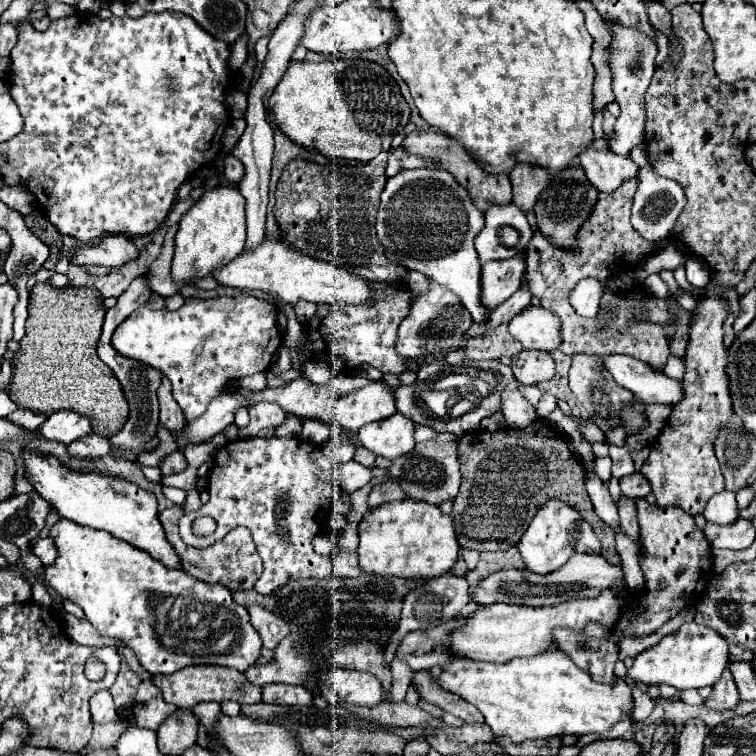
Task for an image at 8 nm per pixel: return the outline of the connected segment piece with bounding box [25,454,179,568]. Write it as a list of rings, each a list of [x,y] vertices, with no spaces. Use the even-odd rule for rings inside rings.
[[[25,454],[25,464],[29,482],[59,512],[61,518],[95,530],[107,530],[109,534],[133,544],[135,548],[147,550],[161,564],[179,568],[179,556],[175,556],[175,550],[171,548],[171,542],[167,540],[163,526],[159,524],[155,494],[107,474],[67,470],[55,458]]]

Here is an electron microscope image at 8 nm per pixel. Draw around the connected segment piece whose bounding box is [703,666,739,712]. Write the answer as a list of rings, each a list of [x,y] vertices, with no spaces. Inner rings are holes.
[[[729,666],[723,670],[723,676],[719,678],[719,682],[713,684],[713,692],[707,698],[707,702],[703,704],[709,710],[717,710],[717,712],[727,712],[733,710],[739,704],[739,692],[735,688],[733,676]]]

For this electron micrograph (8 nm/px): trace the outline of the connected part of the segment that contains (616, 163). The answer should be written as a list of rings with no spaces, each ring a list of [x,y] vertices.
[[[605,138],[595,140],[591,148],[579,156],[579,162],[587,180],[591,180],[599,192],[613,192],[625,180],[637,178],[639,174],[639,166],[611,152]]]

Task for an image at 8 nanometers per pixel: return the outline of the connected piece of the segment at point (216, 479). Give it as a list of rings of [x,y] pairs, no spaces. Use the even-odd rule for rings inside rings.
[[[239,438],[231,440],[229,444],[221,446],[213,470],[209,474],[209,486],[207,492],[211,494],[209,502],[203,504],[197,512],[185,514],[179,518],[179,534],[181,538],[195,546],[195,548],[207,548],[211,544],[220,541],[233,530],[235,526],[249,528],[257,552],[263,558],[263,574],[255,584],[255,590],[259,594],[271,594],[289,580],[301,580],[301,578],[329,578],[333,574],[343,578],[355,578],[361,574],[357,566],[357,552],[339,552],[335,556],[321,556],[313,550],[313,538],[321,532],[323,520],[333,512],[335,498],[337,498],[337,486],[335,486],[335,464],[323,454],[323,450],[303,438]],[[197,516],[211,516],[217,522],[217,530],[207,536],[199,538],[191,532],[191,522]]]

